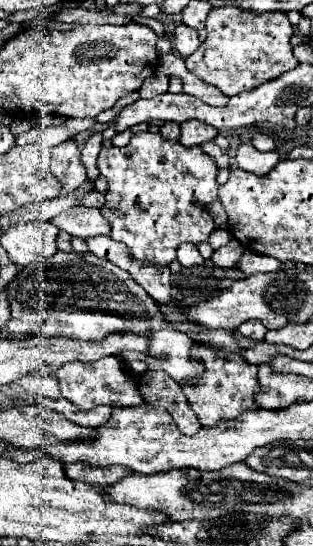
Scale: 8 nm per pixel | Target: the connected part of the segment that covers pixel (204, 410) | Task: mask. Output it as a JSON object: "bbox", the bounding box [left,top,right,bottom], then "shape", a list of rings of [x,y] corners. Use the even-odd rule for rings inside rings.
{"bbox":[183,343,261,427],"shape":[[[197,343],[193,345],[193,357],[205,361],[205,375],[195,383],[195,387],[183,387],[183,391],[202,427],[213,427],[221,419],[237,419],[245,411],[259,409],[255,403],[255,395],[261,391],[257,381],[257,365],[251,365],[245,359],[215,357],[213,353],[203,351],[203,347],[197,347]]]}

